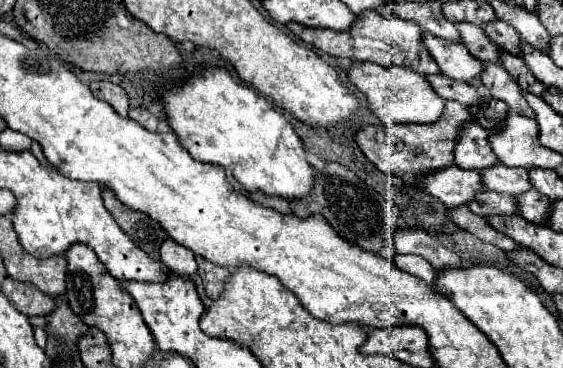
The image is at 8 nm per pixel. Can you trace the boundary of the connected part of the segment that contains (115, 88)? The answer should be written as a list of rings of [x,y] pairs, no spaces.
[[[101,80],[101,82],[91,82],[91,92],[109,102],[113,106],[113,110],[119,114],[119,116],[127,116],[127,108],[129,108],[129,100],[127,100],[127,94],[125,90],[119,86],[119,84],[113,84],[109,80]]]

